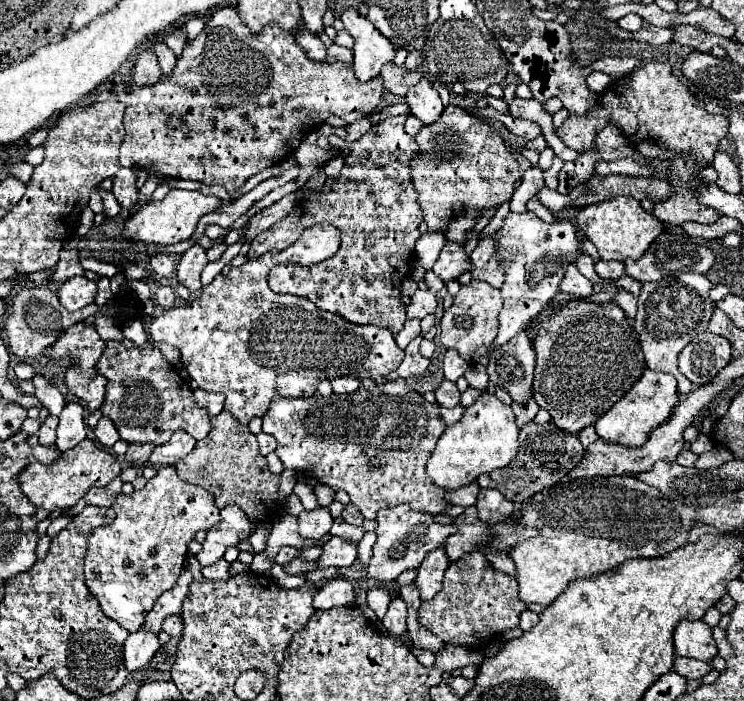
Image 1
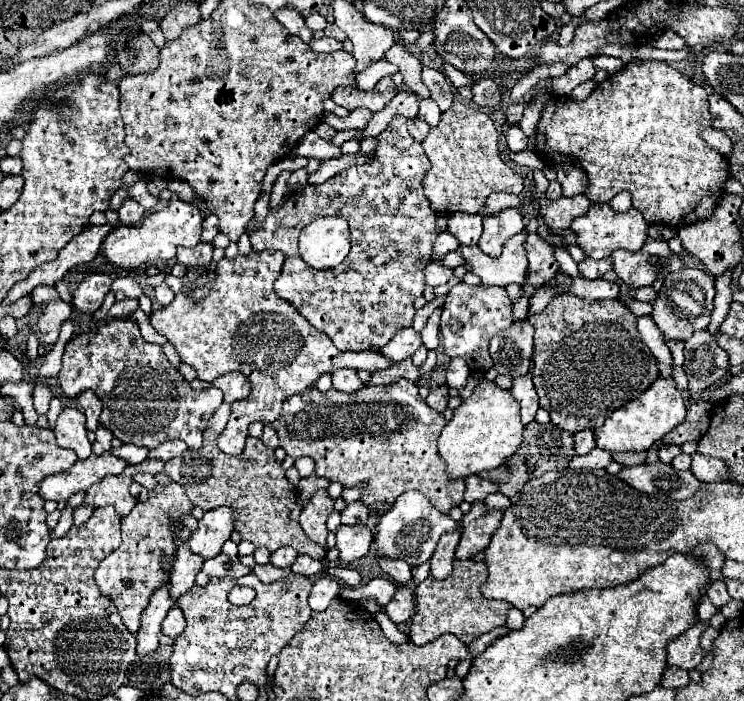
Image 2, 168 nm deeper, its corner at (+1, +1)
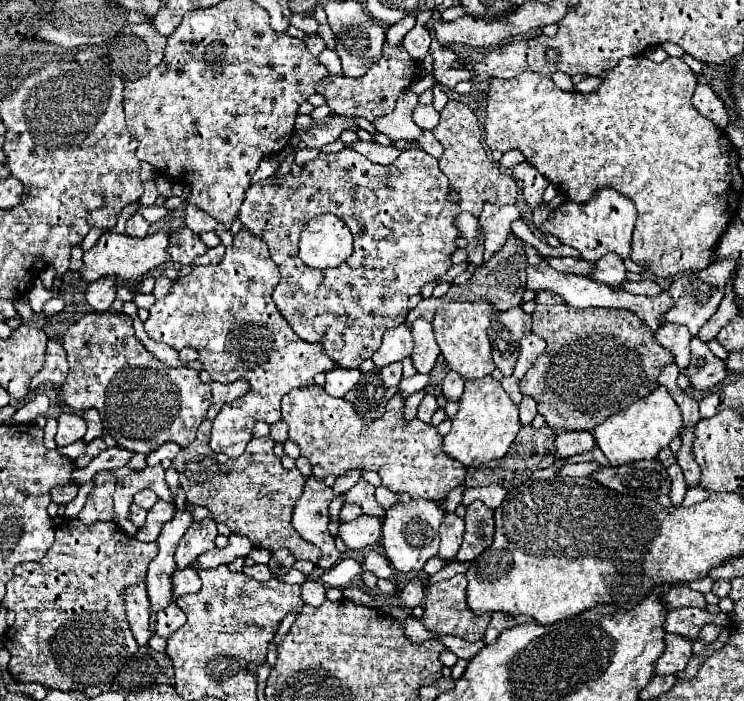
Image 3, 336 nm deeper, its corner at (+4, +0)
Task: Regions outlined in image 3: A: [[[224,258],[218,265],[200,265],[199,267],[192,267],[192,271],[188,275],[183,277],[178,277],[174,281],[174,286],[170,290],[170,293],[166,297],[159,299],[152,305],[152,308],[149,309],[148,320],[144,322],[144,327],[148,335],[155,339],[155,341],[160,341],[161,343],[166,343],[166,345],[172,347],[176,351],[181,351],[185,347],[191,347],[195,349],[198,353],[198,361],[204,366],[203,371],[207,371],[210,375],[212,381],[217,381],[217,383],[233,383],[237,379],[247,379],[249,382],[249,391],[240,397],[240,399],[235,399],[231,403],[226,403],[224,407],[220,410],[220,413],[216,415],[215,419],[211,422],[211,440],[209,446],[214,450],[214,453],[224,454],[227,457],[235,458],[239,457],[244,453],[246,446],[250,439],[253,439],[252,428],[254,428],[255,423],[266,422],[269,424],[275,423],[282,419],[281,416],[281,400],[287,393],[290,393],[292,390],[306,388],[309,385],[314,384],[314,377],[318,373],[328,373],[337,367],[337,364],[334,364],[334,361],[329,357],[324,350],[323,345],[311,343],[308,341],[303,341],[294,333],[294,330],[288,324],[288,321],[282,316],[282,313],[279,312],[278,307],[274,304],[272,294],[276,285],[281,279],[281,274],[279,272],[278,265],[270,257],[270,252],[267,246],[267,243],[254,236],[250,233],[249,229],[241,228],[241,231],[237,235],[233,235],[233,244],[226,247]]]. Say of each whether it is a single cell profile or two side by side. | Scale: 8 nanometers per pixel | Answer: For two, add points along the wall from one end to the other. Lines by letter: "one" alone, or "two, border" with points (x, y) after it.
A: one

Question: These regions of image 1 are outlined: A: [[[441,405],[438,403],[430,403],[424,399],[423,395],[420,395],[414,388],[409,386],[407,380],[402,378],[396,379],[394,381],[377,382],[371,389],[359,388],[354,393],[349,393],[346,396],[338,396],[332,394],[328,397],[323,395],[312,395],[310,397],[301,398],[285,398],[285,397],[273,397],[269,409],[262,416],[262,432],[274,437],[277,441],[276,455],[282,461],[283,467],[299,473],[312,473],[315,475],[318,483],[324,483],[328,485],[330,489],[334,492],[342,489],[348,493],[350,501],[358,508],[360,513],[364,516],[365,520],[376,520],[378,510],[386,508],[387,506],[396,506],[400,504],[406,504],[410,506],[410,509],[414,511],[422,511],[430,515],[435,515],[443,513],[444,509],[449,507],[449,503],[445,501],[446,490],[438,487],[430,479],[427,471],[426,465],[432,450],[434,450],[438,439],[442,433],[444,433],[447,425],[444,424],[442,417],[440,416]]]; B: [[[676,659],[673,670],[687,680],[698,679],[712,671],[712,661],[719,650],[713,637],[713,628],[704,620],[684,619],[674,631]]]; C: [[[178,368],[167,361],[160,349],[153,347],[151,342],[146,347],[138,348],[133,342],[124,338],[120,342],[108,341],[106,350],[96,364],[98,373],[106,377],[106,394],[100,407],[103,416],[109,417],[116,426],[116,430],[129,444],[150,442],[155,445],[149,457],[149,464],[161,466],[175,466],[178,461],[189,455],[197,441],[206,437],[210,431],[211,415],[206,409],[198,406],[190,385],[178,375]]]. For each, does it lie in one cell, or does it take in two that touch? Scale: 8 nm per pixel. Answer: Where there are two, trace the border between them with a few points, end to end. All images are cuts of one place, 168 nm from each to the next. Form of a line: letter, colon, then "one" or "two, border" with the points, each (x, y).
A: one
B: two, border (676, 656), (693, 657), (708, 662)
C: two, border (197, 440), (187, 431), (178, 429), (166, 440), (155, 446)

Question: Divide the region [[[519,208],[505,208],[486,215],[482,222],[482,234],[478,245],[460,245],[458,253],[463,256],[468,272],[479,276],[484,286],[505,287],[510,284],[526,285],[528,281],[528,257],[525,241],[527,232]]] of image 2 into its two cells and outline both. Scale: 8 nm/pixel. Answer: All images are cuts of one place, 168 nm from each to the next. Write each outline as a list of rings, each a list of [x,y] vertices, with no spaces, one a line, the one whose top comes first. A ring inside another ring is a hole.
[[[511,207],[484,217],[478,246],[486,256],[500,257],[505,241],[524,231],[526,225],[521,215],[519,208]]]
[[[526,231],[510,236],[498,258],[486,256],[478,245],[460,245],[458,253],[463,256],[466,270],[479,276],[484,286],[526,285],[528,281],[526,237]]]

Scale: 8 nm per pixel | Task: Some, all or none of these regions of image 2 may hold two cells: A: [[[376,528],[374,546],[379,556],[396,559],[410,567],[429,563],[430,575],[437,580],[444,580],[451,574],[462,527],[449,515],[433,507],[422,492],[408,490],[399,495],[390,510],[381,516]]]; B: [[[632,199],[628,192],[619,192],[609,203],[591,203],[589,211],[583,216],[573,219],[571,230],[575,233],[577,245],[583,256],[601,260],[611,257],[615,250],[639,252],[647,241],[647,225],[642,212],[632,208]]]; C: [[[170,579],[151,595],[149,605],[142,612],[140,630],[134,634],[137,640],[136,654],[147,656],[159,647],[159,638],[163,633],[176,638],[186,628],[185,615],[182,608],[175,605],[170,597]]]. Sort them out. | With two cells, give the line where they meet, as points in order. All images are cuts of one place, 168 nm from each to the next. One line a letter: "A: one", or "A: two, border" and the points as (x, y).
A: two, border (459, 527), (446, 531), (438, 539), (435, 551), (428, 559), (428, 562)
B: two, border (608, 205), (621, 212), (631, 206)
C: two, border (174, 605), (168, 610), (162, 620), (162, 632)

